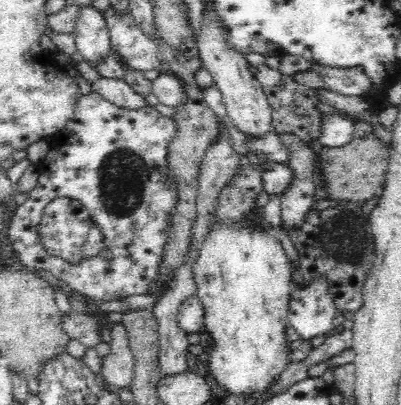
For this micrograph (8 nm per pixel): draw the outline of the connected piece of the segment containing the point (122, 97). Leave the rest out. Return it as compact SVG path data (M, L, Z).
M100 77L91 83L92 93L100 95L101 99L108 101L118 107L126 109L140 109L146 107L146 100L123 79L108 79Z

